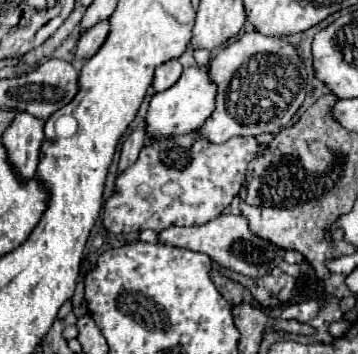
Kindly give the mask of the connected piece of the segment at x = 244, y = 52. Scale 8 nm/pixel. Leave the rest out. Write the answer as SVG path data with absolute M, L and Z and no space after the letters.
M259 31L243 33L235 43L227 45L209 65L213 81L217 81L217 107L199 129L201 135L209 137L213 143L225 143L237 135L261 135L261 133L279 133L297 113L305 95L307 95L307 73L301 67L301 59L291 43L283 37L263 35Z

